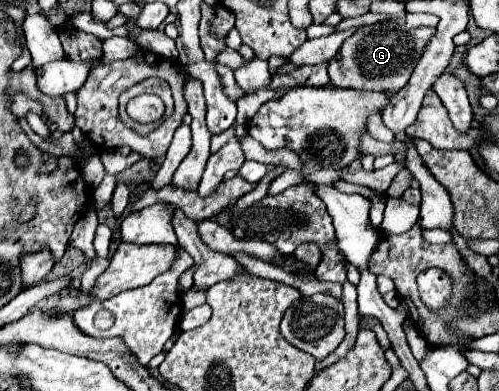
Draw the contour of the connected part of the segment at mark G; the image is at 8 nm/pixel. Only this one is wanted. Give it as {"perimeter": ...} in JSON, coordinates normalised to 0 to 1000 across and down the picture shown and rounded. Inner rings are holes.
{"perimeter":[[[760,54],[719,69],[679,125],[679,146],[655,156],[663,212],[675,223],[711,223],[739,233],[800,233],[824,197],[828,171],[848,141],[850,120],[872,90],[868,69],[820,74],[808,54]]]}

